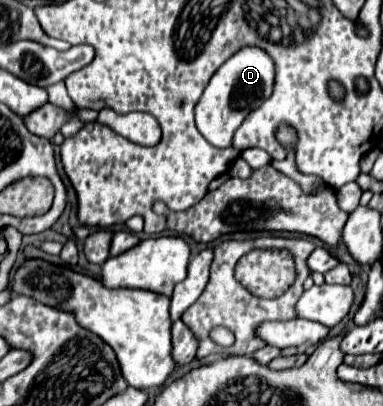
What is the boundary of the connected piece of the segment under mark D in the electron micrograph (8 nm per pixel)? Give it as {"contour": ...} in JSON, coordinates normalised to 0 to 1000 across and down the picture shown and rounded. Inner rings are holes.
{"contour":[[[640,116],[619,126],[546,200],[540,219],[530,224],[514,264],[509,264],[509,298],[525,333],[561,362],[603,362],[614,318],[634,303],[645,278],[661,259],[687,254],[702,229],[713,224],[713,155],[692,126],[666,116]]]}

